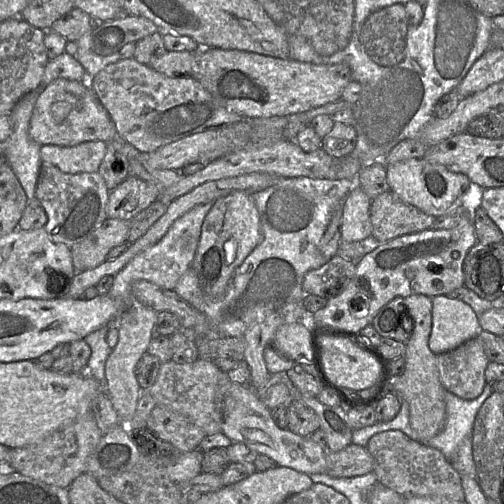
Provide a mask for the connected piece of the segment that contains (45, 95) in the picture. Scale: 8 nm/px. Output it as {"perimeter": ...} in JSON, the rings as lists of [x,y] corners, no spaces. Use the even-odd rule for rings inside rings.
{"perimeter":[[[56,79],[41,87],[29,124],[29,135],[40,146],[75,146],[100,140],[109,142],[117,136],[116,127],[107,110],[85,81]]]}

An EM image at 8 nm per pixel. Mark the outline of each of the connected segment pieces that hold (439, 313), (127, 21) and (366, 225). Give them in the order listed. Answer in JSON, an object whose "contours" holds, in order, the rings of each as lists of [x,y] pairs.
{"contours":[[[[445,295],[434,296],[431,300],[432,325],[428,346],[435,355],[451,351],[481,333],[478,316],[462,300]]],[[[128,14],[95,23],[92,29],[93,49],[102,56],[111,55],[128,43],[136,43],[159,32],[157,26],[149,19]]],[[[360,186],[355,187],[344,199],[341,218],[341,241],[359,242],[372,237],[370,198]]]]}

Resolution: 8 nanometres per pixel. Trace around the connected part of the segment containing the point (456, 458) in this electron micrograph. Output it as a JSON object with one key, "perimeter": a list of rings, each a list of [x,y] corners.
{"perimeter":[[[486,383],[483,392],[475,399],[465,400],[445,391],[446,421],[444,428],[427,441],[427,445],[439,449],[461,475],[477,479],[476,467],[472,456],[472,429],[475,417],[483,402],[493,392],[491,384]]]}

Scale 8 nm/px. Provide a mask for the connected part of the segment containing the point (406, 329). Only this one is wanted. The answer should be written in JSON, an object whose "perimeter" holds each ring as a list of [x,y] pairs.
{"perimeter":[[[395,297],[384,305],[375,315],[371,326],[381,337],[387,337],[406,343],[413,329],[413,320],[410,317],[403,297]]]}

